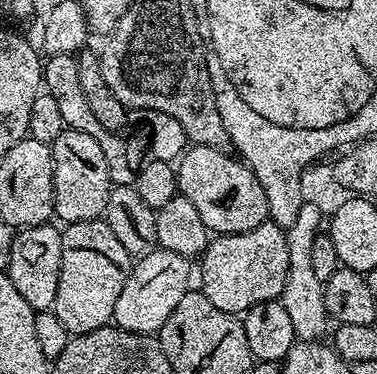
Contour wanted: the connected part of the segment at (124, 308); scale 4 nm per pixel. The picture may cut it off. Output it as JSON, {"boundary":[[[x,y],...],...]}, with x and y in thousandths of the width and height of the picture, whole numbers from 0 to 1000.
{"boundary":[[[430,660],[369,687],[324,765],[324,786],[313,786],[313,807],[302,807],[297,856],[305,874],[337,888],[422,890],[462,818],[483,807],[483,797],[504,778],[499,706],[501,687],[462,679]]]}

